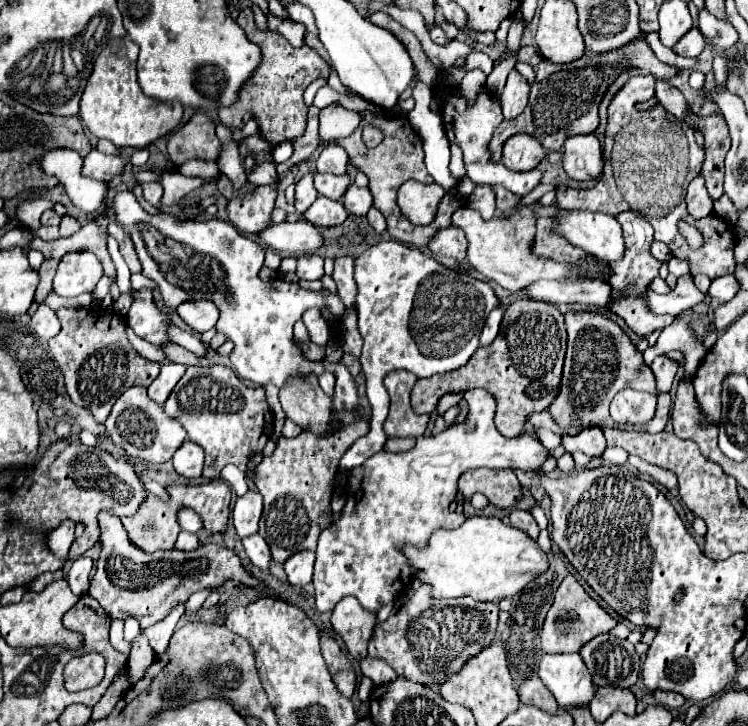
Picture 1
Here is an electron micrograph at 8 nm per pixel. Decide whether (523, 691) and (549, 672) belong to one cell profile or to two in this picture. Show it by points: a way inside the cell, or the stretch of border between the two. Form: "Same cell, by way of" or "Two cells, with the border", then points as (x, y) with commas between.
Two cells, with the border (537, 675), (542, 679), (546, 688), (554, 695), (554, 698), (556, 698), (560, 710)

